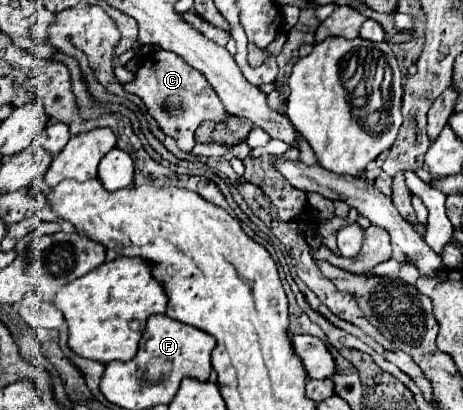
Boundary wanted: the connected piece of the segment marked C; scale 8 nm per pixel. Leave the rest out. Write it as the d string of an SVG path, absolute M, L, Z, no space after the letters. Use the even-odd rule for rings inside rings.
M156 50L148 56L144 56L140 68L136 70L136 76L132 82L124 84L124 90L130 94L140 96L144 106L148 110L164 110L164 134L176 140L178 148L184 152L190 152L194 148L194 132L196 128L210 120L210 122L226 122L228 112L224 110L224 104L212 90L212 86L206 82L206 78L196 72L192 66L188 66L182 58L168 50ZM168 106L182 106L182 108L164 108Z

